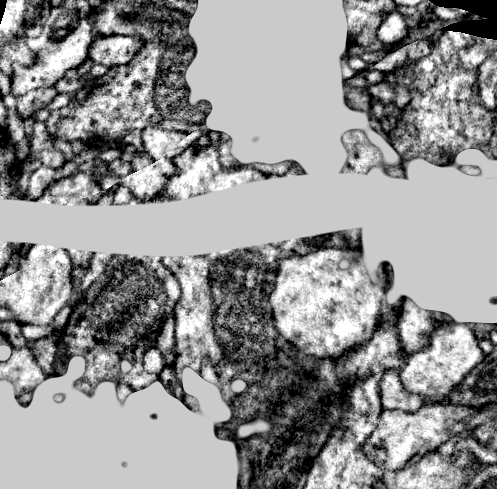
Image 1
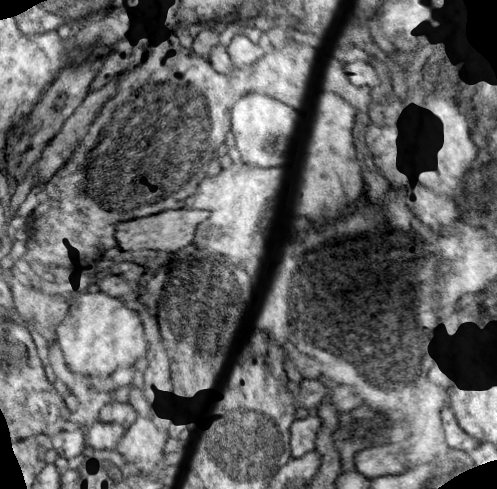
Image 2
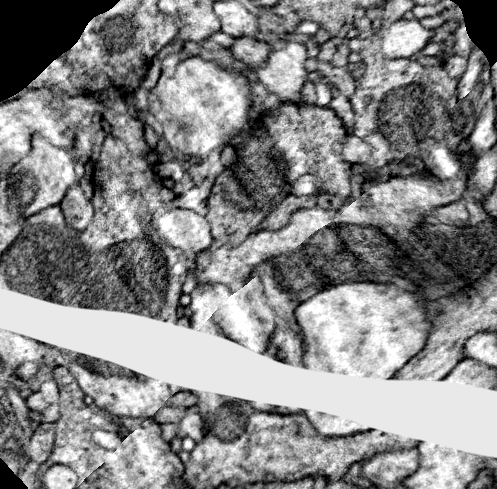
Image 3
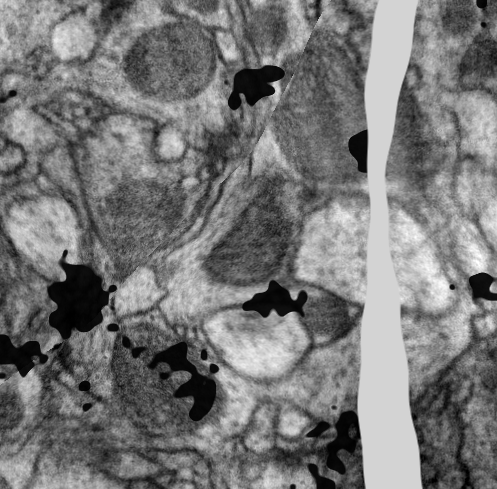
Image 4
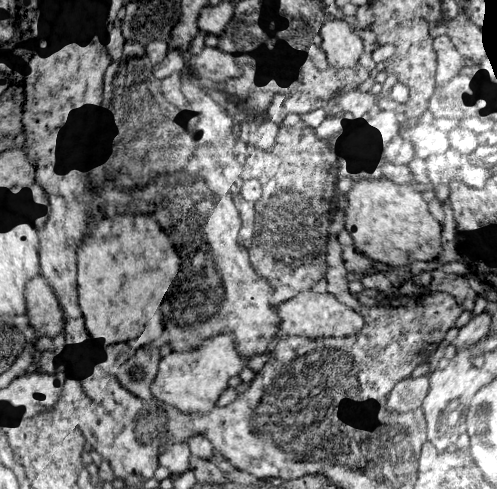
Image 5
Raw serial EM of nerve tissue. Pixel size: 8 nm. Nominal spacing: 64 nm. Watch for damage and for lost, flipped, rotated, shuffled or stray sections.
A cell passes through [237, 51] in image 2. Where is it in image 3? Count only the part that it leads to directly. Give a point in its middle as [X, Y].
[191, 426]

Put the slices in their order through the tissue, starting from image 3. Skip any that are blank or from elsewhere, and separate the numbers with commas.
3, 5, 1, 4, 2

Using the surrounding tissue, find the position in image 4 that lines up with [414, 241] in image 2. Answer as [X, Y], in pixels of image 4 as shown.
[437, 161]

